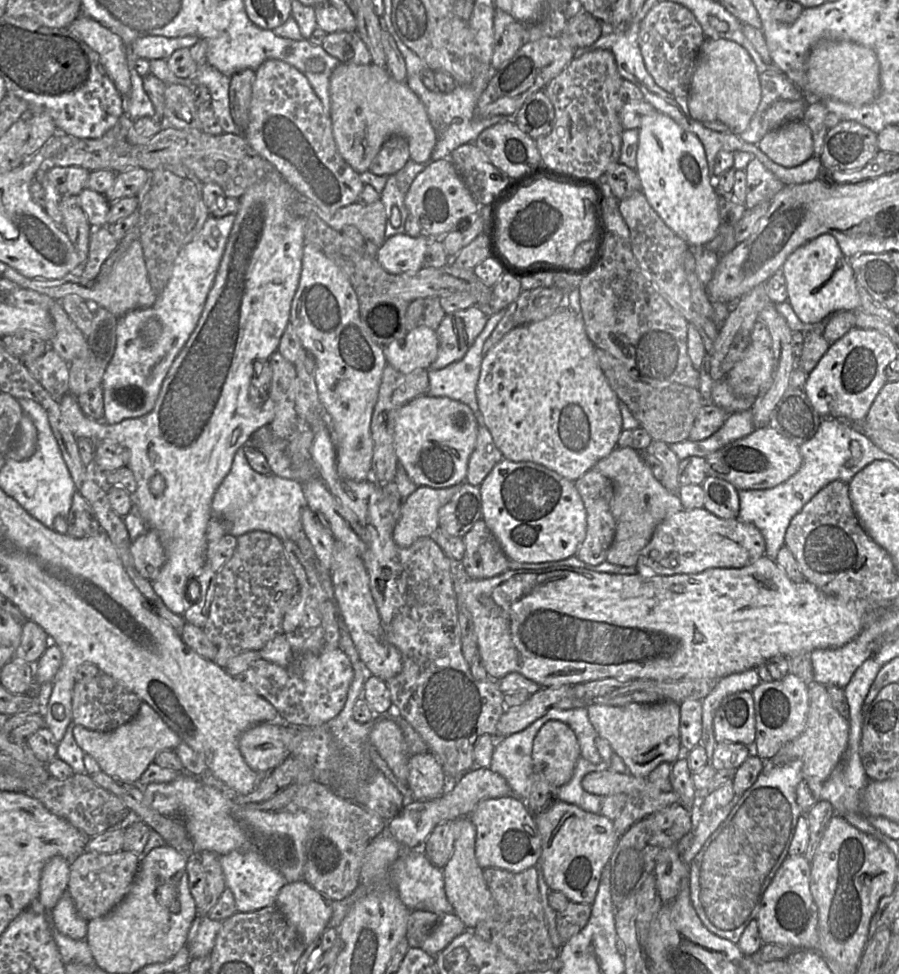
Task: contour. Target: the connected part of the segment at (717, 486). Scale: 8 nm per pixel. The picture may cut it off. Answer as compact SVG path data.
M707 476L702 483L704 508L722 519L737 518L740 510L738 489L731 483Z

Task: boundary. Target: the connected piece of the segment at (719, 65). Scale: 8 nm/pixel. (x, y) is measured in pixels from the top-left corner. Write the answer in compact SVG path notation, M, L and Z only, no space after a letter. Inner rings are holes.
M705 38L695 60L686 103L690 116L699 121L719 121L740 135L749 125L761 99L755 63L739 44L726 39Z

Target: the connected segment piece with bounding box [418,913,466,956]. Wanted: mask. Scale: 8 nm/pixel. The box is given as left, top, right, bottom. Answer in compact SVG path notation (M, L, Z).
M455 913L444 914L440 917L436 928L418 944L418 947L428 954L435 956L465 929L464 923Z

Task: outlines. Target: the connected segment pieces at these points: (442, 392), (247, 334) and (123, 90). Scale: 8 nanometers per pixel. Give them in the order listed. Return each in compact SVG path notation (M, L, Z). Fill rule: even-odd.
M500 310L498 312L488 311L488 319L485 327L461 360L439 370L428 370L429 389L426 395L432 397L447 397L466 404L473 411L479 426L485 426L476 398L476 385L483 359L482 348L486 339L492 333L498 322L503 318L504 314L505 310Z
M271 182L257 183L238 199L235 221L198 325L171 366L154 408L143 417L109 424L88 417L74 394L68 393L58 400L61 414L77 438L116 442L127 449L127 467L134 473L137 483L134 507L149 529L158 534L165 551L165 562L152 581L153 589L177 615L183 615L189 605L188 583L190 587L196 585L195 577L206 566L206 531L213 517L213 496L229 473L236 452L247 445L256 430L269 425L268 403L253 405L249 388L257 366L269 361L278 349L289 323L291 303L302 270L304 219L288 210L278 187ZM155 474L162 474L166 479L167 488L162 495L155 495L150 490L150 480Z
M79 15L67 27L99 56L118 92L127 96L131 89L127 51L121 38L87 15Z

